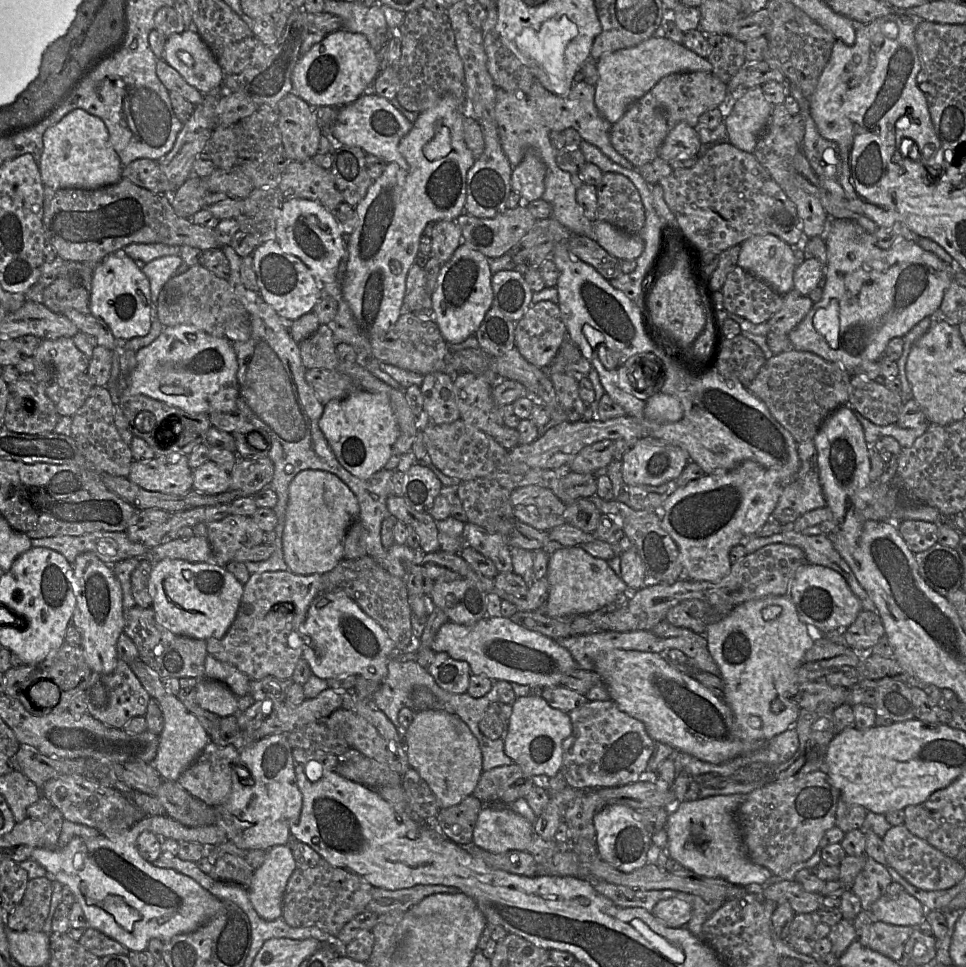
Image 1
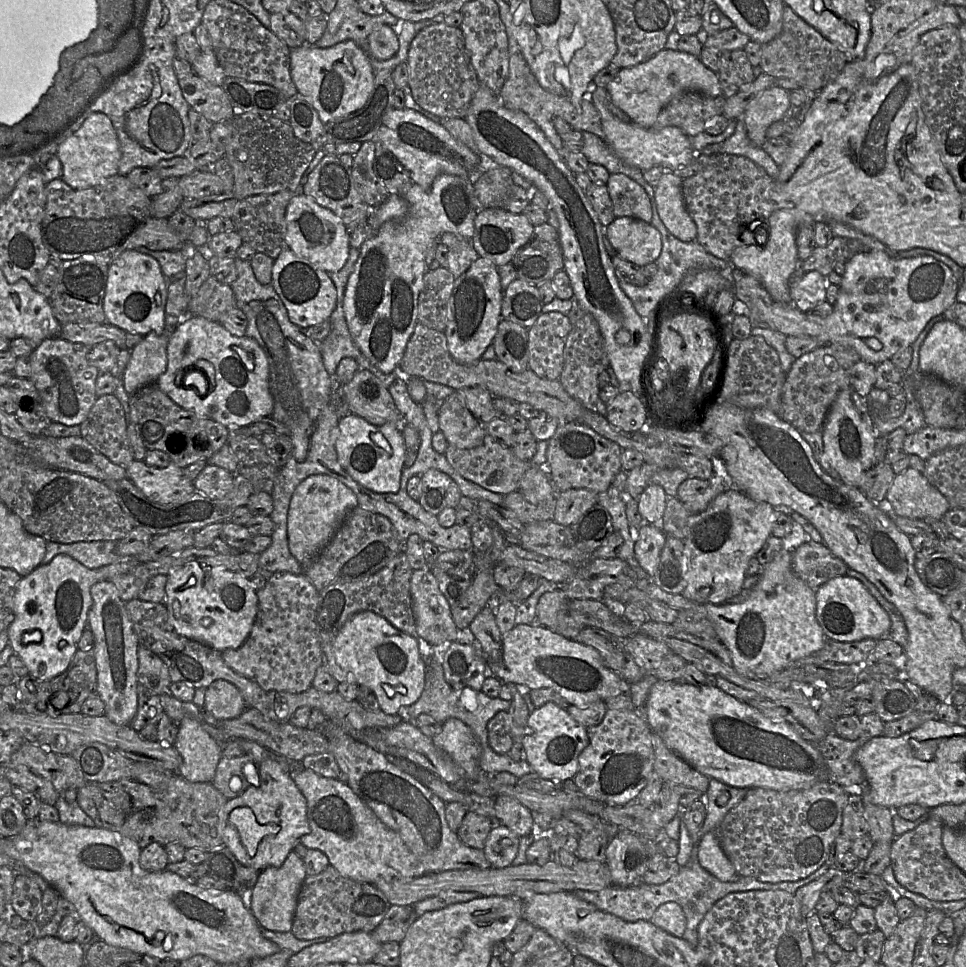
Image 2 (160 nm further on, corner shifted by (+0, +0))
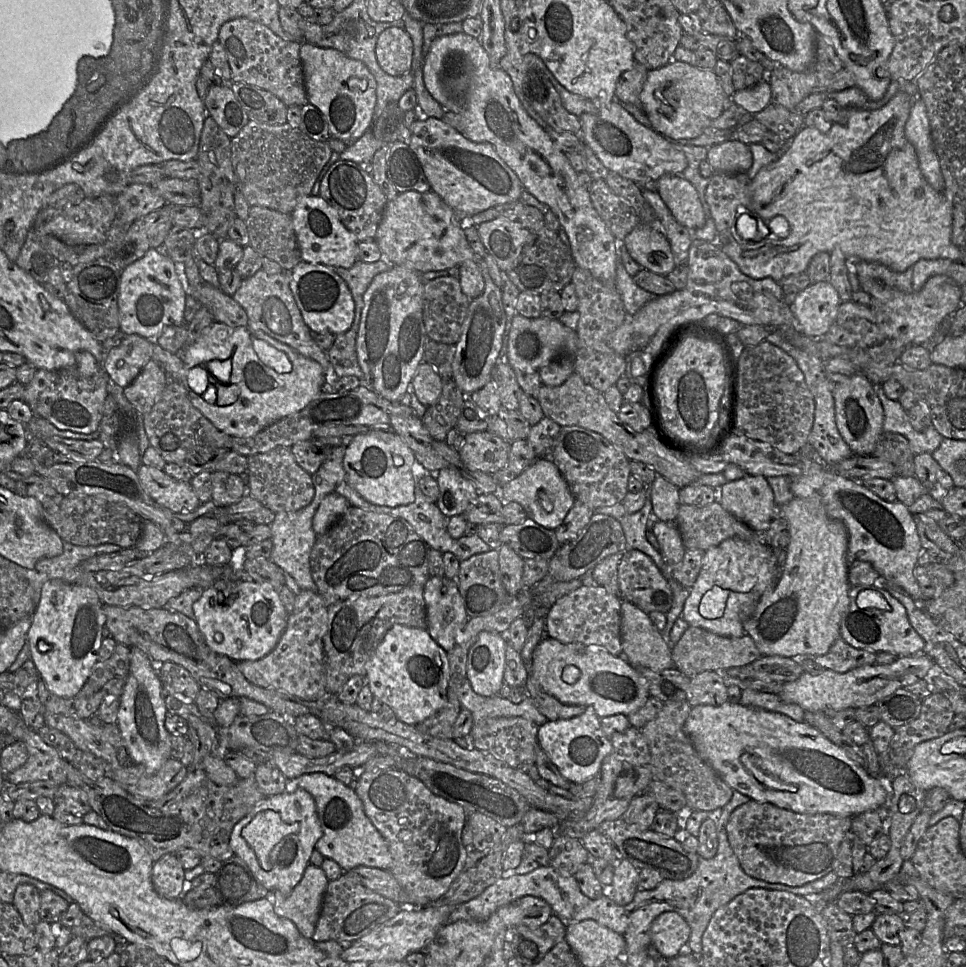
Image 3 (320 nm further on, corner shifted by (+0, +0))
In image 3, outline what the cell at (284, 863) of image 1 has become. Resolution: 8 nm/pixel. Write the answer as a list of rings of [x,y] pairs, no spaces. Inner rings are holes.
[[[309,864],[290,894],[276,890],[270,891],[266,898],[278,916],[291,920],[302,936],[311,939],[329,881],[321,867]]]

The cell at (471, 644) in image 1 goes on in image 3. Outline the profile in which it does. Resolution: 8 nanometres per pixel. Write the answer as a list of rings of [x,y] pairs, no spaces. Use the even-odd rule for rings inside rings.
[[[545,636],[533,651],[529,674],[559,701],[591,707],[599,718],[616,714],[627,716],[643,707],[650,697],[648,681],[636,667],[624,656],[613,655],[597,645],[562,643]]]

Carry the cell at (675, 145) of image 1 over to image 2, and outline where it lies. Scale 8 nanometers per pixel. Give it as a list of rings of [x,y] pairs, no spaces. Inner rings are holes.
[[[609,65],[600,70],[592,81],[595,84],[594,90],[588,93],[592,98],[592,103],[600,113],[602,130],[607,144],[623,162],[641,171],[649,170],[655,166],[662,166],[674,171],[691,163],[697,153],[692,147],[690,137],[681,128],[666,126],[655,129],[653,127],[645,128],[634,122],[625,123],[607,108],[608,93],[605,88],[613,80],[619,69],[615,65]]]

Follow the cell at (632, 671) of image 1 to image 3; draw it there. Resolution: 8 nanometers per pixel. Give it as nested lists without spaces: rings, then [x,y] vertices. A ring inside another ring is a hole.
[[[730,700],[718,706],[697,705],[692,707],[685,722],[685,729],[700,757],[707,762],[734,791],[748,796],[751,800],[770,803],[795,813],[810,815],[828,813],[850,818],[867,811],[875,811],[880,807],[886,808],[886,803],[889,798],[889,789],[886,782],[882,781],[879,776],[870,775],[863,766],[850,759],[842,748],[831,742],[818,729],[804,721],[798,722],[780,713],[742,705],[737,701]]]

